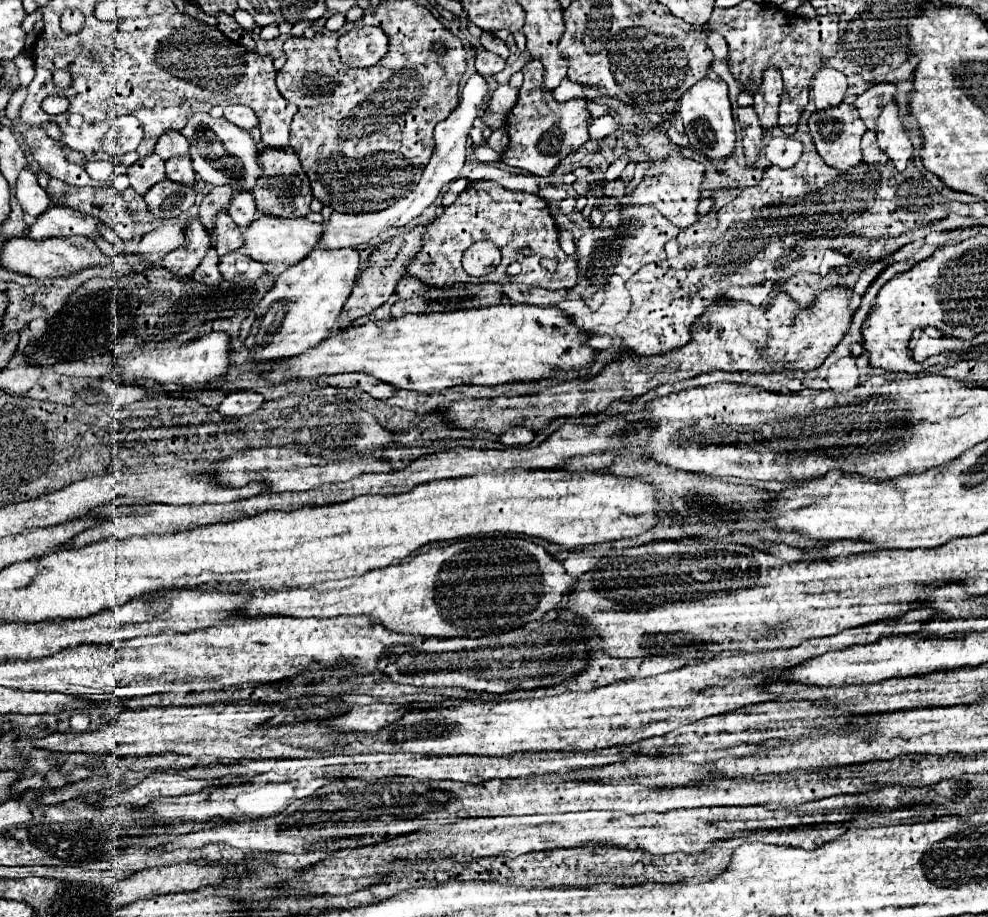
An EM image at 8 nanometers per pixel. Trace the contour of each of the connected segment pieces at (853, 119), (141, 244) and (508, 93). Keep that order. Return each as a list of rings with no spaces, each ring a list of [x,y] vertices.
[[[839,105],[839,107],[829,107],[823,111],[815,111],[809,117],[809,133],[813,137],[813,143],[823,157],[823,161],[839,171],[847,171],[849,167],[857,165],[861,161],[861,135],[865,133],[865,123],[859,119],[859,113],[851,105]]]
[[[161,225],[155,231],[145,233],[141,239],[137,239],[137,251],[133,257],[145,259],[145,261],[161,261],[165,253],[173,251],[183,241],[183,227],[185,225]]]
[[[499,85],[495,89],[495,93],[491,95],[489,109],[499,111],[499,113],[507,113],[515,105],[515,99],[517,99],[517,89],[513,89],[511,85]]]

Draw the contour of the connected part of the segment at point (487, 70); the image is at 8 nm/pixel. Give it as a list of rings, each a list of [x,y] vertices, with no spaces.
[[[481,49],[477,51],[477,57],[475,57],[475,69],[479,75],[495,75],[499,71],[505,69],[505,59],[487,51],[487,49]]]

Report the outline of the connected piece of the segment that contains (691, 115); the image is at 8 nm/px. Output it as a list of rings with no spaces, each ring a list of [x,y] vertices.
[[[701,79],[679,101],[679,113],[685,125],[685,133],[693,149],[701,151],[709,159],[725,159],[735,147],[735,123],[731,115],[731,103],[727,95],[727,83],[723,79]]]

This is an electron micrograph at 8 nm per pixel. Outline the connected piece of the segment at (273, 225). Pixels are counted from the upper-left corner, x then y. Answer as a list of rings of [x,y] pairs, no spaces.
[[[259,215],[251,227],[243,229],[243,253],[249,255],[255,261],[275,265],[275,267],[289,267],[295,265],[297,261],[305,259],[317,245],[319,237],[323,233],[321,223],[311,223],[305,217],[301,219],[279,219],[273,215]]]

